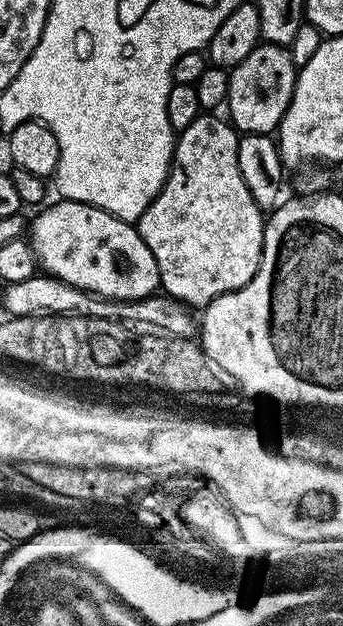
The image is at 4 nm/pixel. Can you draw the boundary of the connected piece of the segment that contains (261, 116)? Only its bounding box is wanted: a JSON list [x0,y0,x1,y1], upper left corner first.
[225,43,297,134]

